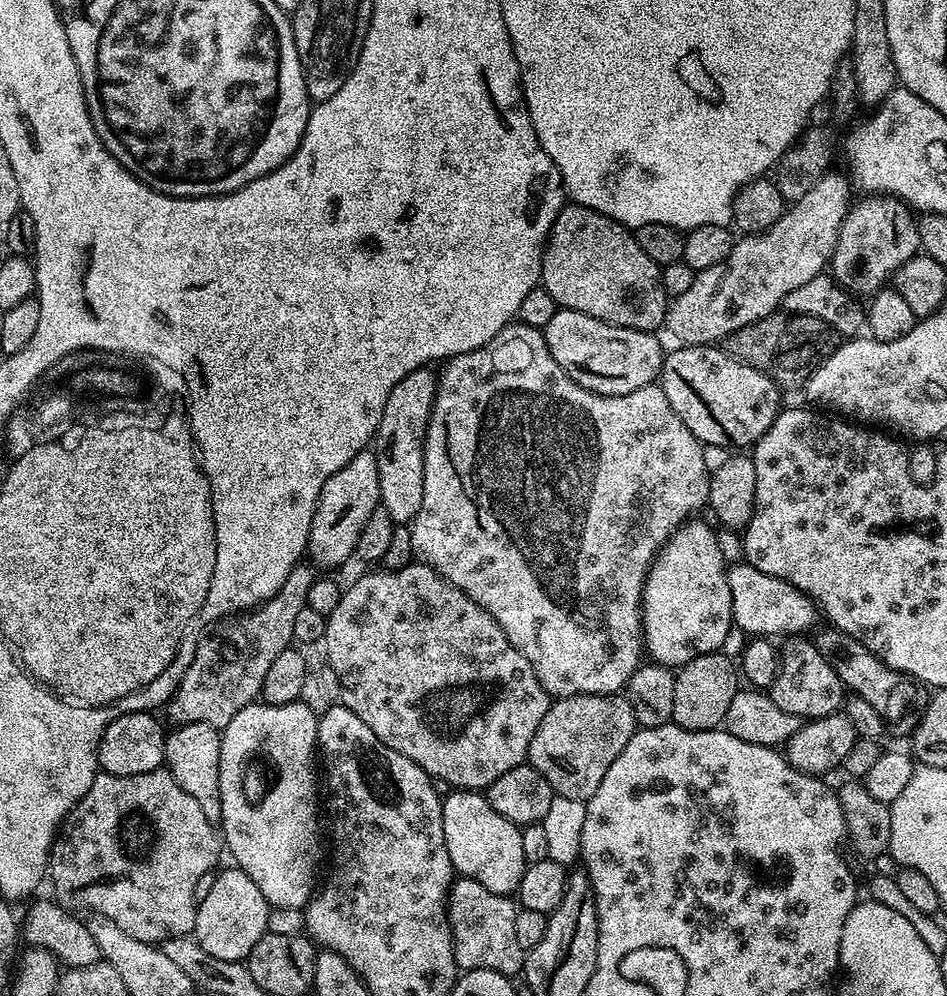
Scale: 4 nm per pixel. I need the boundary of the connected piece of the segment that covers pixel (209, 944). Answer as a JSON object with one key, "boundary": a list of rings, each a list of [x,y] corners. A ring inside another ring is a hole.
{"boundary":[[[229,866],[217,875],[214,886],[196,905],[196,926],[194,939],[206,954],[214,954],[214,958],[247,961],[250,950],[254,950],[254,942],[268,932],[268,913],[270,905],[262,898],[262,890],[254,886],[254,880],[247,876],[241,868]]]}

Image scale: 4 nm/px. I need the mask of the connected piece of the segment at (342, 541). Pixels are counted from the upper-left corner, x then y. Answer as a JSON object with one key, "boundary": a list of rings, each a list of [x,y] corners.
{"boundary":[[[361,450],[350,461],[326,482],[316,500],[316,509],[312,514],[312,524],[306,547],[306,556],[317,569],[336,568],[349,559],[353,559],[358,534],[367,518],[379,505],[380,491],[378,490],[376,455],[370,450]]]}

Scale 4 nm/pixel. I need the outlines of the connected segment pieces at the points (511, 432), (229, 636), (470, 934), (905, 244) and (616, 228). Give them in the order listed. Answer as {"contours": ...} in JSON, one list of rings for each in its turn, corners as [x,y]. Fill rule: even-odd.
{"contours":[[[[513,322],[497,334],[495,340],[491,340],[486,346],[482,346],[473,352],[467,352],[461,356],[454,356],[443,365],[444,368],[438,372],[438,379],[434,384],[434,395],[432,397],[432,411],[428,415],[428,424],[423,434],[424,446],[424,477],[422,478],[422,506],[418,514],[410,522],[412,533],[410,542],[412,543],[412,555],[417,561],[431,566],[445,582],[454,585],[458,590],[462,590],[473,600],[490,619],[499,626],[504,632],[504,637],[512,644],[514,650],[522,656],[528,663],[536,681],[548,692],[549,697],[559,698],[562,696],[606,696],[616,694],[627,684],[630,674],[639,667],[642,660],[642,640],[638,635],[638,617],[642,612],[642,591],[644,577],[648,575],[648,566],[652,563],[656,553],[661,546],[668,540],[669,536],[685,523],[701,507],[705,507],[708,498],[708,476],[706,468],[704,472],[704,452],[699,440],[686,430],[682,418],[674,414],[670,402],[666,402],[666,394],[655,383],[642,386],[638,390],[630,390],[630,394],[621,396],[603,396],[597,392],[591,392],[585,388],[579,388],[576,383],[554,362],[550,350],[544,342],[544,334],[541,329],[531,328],[519,322]]],[[[297,563],[269,600],[219,621],[213,632],[196,640],[190,666],[166,705],[166,713],[173,725],[202,722],[222,730],[238,710],[261,695],[270,666],[282,650],[293,643],[294,617],[300,608],[305,607],[306,594],[314,579],[311,571],[313,569],[307,563]]],[[[465,876],[453,879],[446,899],[446,919],[457,969],[464,972],[492,970],[509,978],[515,977],[515,972],[517,975],[523,969],[526,955],[525,949],[518,946],[518,938],[514,938],[517,911],[517,905],[509,897],[486,890],[480,882]]],[[[890,198],[860,199],[864,200],[858,201],[857,204],[855,201],[844,215],[830,257],[832,279],[852,294],[868,291],[871,293],[879,289],[880,279],[887,272],[893,273],[914,254],[913,241],[900,233],[900,220],[896,217],[897,203]]],[[[569,203],[560,209],[540,257],[539,283],[560,308],[578,310],[608,324],[655,333],[666,311],[666,293],[660,287],[661,265],[654,263],[638,246],[635,235],[617,220],[606,218],[580,204]]]]}

